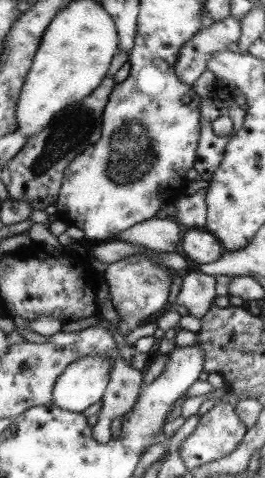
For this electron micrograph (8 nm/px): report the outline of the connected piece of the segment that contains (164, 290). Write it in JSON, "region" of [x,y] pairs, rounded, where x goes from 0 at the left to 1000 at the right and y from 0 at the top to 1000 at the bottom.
{"region":[[[532,533],[479,536],[411,550],[381,573],[381,590],[404,600],[404,617],[449,669],[509,663],[521,676],[623,646],[645,582],[623,561]]]}

